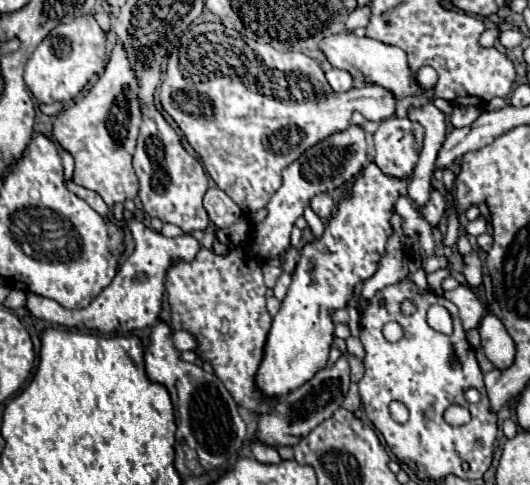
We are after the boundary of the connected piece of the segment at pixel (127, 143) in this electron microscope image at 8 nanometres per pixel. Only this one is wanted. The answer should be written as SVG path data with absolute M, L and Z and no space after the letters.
M121 44L113 48L109 64L95 86L71 108L65 108L53 122L53 140L75 158L73 182L97 192L109 210L113 204L137 196L137 176L133 172L133 152L139 132L141 110L137 104L137 80Z

